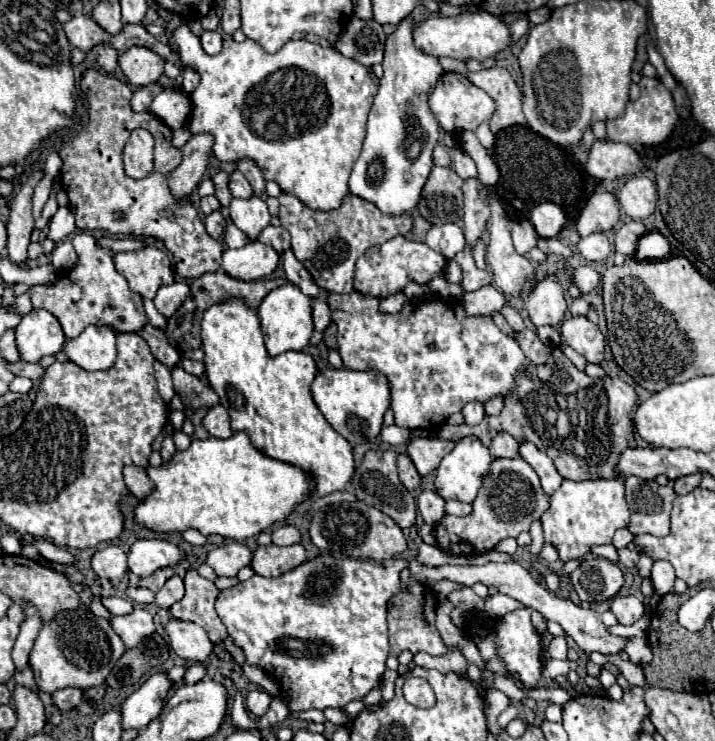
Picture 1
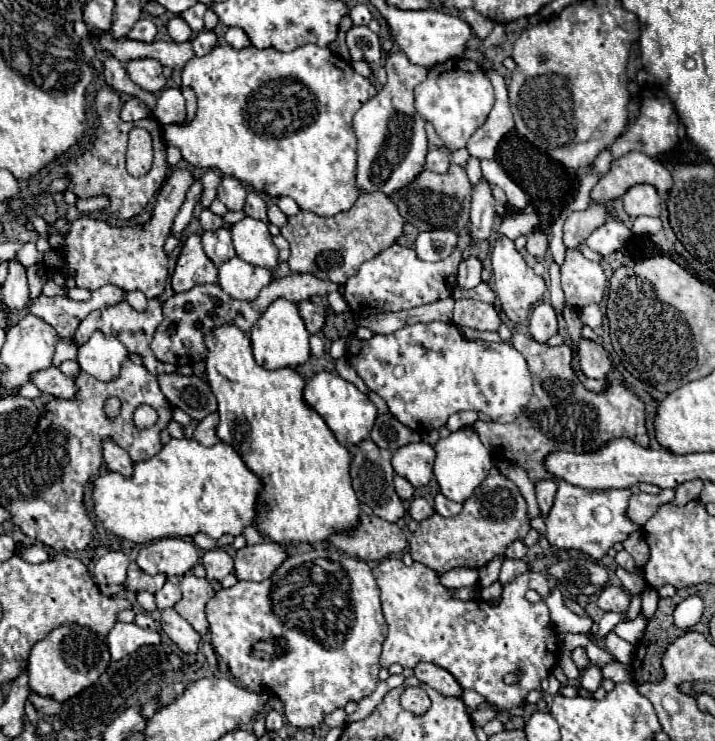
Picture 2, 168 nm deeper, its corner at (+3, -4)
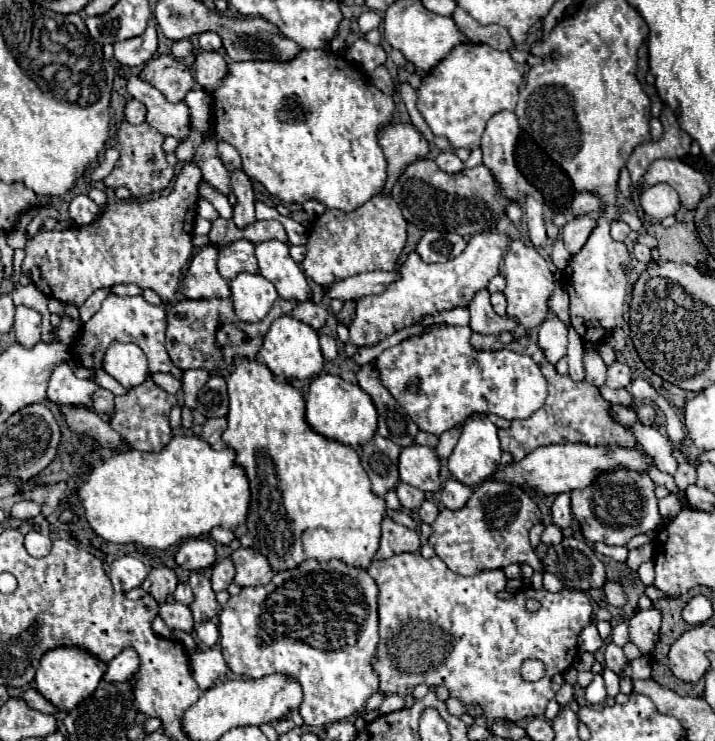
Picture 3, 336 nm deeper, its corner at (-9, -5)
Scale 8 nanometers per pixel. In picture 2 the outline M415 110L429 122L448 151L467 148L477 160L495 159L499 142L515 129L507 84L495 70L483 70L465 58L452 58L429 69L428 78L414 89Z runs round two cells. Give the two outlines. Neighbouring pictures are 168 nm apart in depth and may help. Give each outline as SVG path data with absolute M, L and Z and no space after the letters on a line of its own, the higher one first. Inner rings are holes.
M452 58L429 69L428 78L414 89L415 110L429 122L448 151L465 148L470 136L484 125L495 104L495 92L485 70L465 58Z
M486 70L495 92L495 104L484 125L470 136L466 147L471 157L477 160L495 159L499 142L507 133L515 129L515 121L507 92L507 84L502 75L495 70Z

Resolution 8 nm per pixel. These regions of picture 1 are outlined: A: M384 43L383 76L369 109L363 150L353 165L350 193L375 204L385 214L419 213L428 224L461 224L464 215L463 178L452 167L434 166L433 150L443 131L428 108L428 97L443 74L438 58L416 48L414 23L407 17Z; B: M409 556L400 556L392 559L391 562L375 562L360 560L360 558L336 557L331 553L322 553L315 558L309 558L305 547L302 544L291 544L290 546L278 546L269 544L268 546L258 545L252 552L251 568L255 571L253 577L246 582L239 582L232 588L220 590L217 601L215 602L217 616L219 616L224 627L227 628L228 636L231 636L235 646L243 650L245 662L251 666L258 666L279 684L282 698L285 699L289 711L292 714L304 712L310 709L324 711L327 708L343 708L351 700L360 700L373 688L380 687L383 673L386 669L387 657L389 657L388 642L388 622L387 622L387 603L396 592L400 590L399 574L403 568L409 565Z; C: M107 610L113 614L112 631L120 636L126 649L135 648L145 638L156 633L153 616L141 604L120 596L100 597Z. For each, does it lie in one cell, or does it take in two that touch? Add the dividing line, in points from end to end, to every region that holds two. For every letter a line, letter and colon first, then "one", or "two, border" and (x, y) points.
A: two, border (434, 166), (422, 185), (418, 202), (415, 205), (416, 212)
B: two, border (308, 558), (276, 576), (255, 574)
C: two, border (135, 604), (130, 613), (114, 616)

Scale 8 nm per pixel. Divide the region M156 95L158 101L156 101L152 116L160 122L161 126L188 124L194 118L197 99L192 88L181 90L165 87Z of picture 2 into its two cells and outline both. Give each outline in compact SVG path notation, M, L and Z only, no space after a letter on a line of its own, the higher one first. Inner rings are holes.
M165 87L156 95L158 101L152 111L153 118L163 127L183 125L187 118L187 110L181 89Z
M186 88L186 90L181 90L181 92L184 95L187 110L187 118L184 124L188 124L195 116L195 111L197 108L196 93L192 91L192 88Z

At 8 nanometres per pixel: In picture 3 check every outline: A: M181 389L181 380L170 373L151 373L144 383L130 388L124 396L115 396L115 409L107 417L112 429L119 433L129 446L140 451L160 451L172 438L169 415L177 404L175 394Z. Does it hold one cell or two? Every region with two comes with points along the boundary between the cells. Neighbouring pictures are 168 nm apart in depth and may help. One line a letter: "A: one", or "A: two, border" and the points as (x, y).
A: two, border (151, 376), (159, 386), (174, 395)

